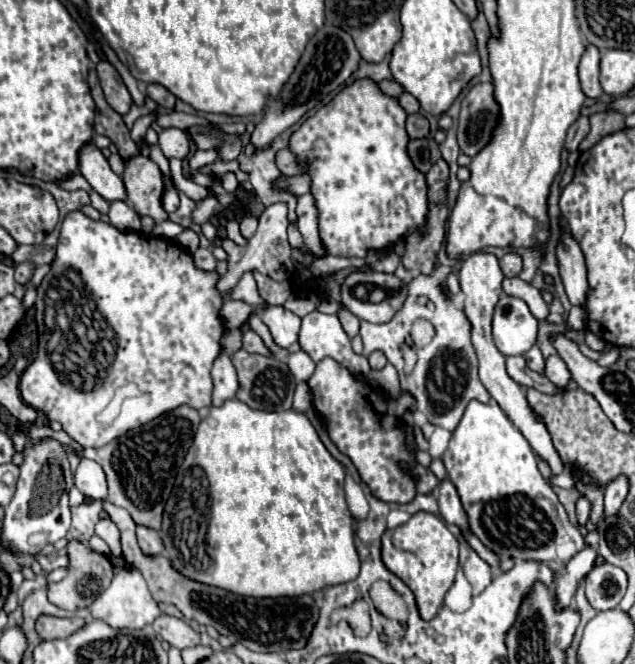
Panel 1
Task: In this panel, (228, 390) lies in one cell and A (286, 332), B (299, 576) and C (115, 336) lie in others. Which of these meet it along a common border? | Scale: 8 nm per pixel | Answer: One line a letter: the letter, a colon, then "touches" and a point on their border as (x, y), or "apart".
A: apart
B: touches (223, 401)
C: touches (211, 378)

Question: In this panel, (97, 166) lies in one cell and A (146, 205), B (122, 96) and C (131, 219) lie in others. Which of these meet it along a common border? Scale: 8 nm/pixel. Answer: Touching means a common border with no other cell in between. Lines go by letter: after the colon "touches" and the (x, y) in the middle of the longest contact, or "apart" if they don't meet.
A: touches (124, 187)
B: apart
C: touches (117, 200)

